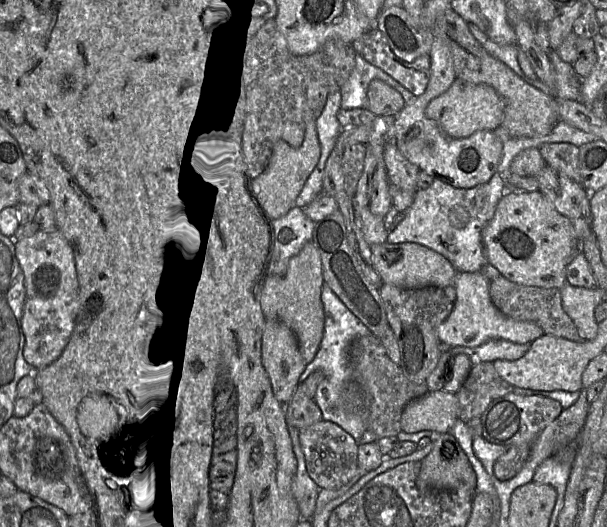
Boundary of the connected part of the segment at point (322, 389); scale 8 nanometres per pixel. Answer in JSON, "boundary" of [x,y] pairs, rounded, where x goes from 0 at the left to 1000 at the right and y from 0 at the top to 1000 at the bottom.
{"boundary":[[[535,541],[530,546],[529,569],[534,583],[535,619],[527,658],[519,679],[504,693],[501,706],[494,713],[493,727],[499,729],[507,713],[527,702],[534,710],[534,719],[524,729],[517,761],[530,784],[530,797],[544,799],[562,810],[577,824],[586,837],[591,837],[605,818],[605,753],[601,751],[601,776],[596,786],[578,786],[568,776],[552,772],[557,759],[555,740],[563,721],[578,719],[575,715],[573,664],[578,651],[590,639],[613,636],[610,626],[567,579],[554,562],[547,548]]]}

